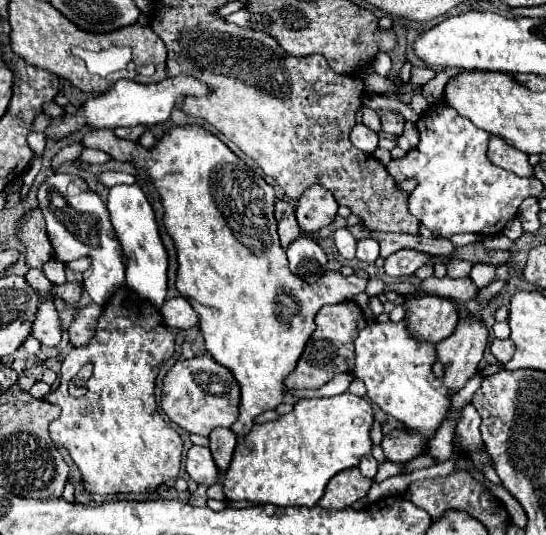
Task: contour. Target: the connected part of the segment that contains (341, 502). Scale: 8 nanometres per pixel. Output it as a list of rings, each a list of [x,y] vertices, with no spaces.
[[[357,467],[345,469],[345,471],[337,473],[327,483],[327,489],[325,489],[323,497],[319,499],[319,507],[323,507],[323,509],[345,509],[345,507],[351,507],[355,501],[359,501],[361,497],[367,495],[371,483],[373,481],[363,477]]]

